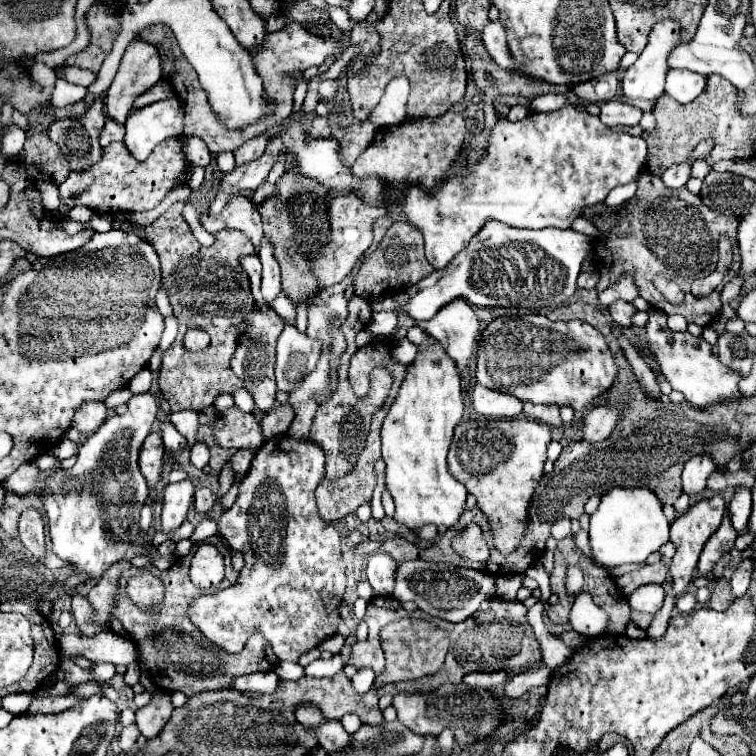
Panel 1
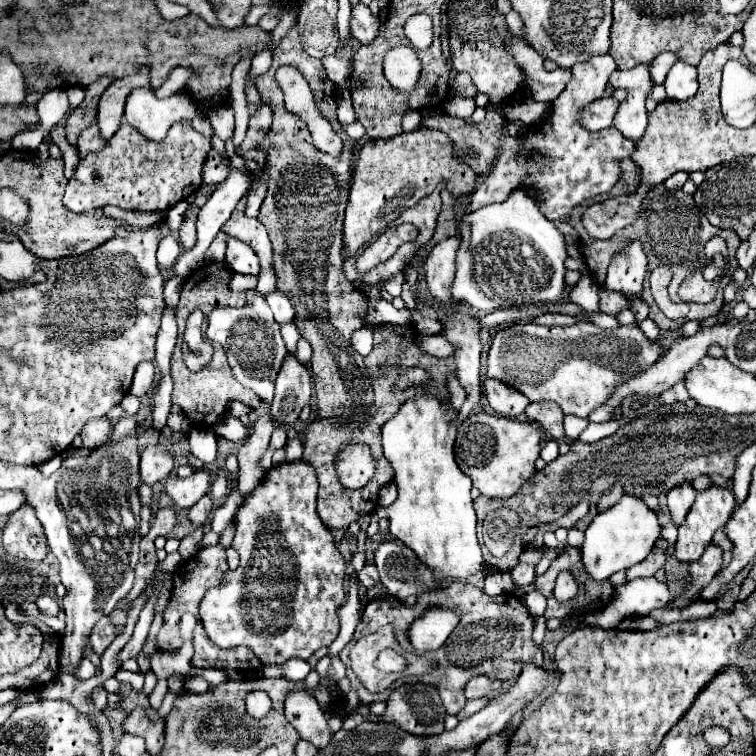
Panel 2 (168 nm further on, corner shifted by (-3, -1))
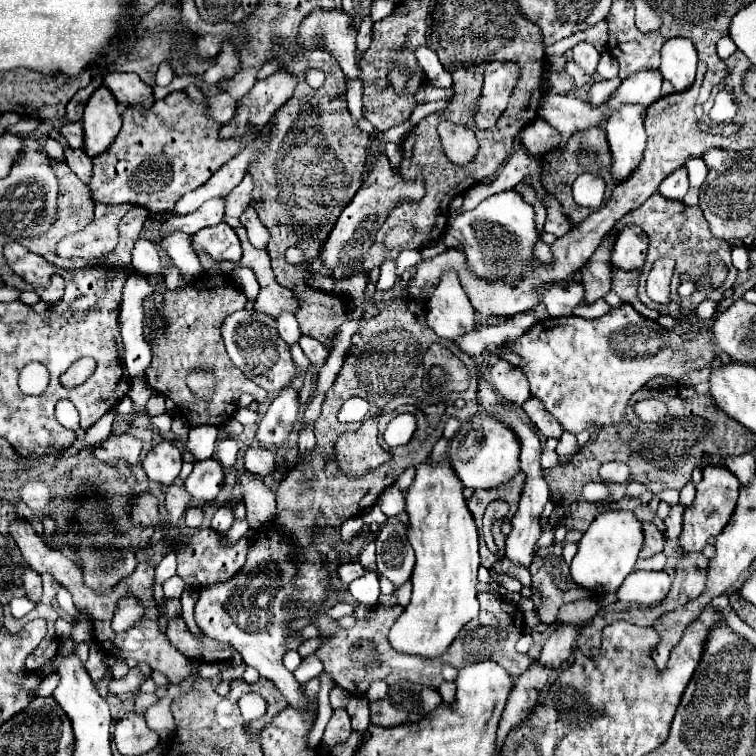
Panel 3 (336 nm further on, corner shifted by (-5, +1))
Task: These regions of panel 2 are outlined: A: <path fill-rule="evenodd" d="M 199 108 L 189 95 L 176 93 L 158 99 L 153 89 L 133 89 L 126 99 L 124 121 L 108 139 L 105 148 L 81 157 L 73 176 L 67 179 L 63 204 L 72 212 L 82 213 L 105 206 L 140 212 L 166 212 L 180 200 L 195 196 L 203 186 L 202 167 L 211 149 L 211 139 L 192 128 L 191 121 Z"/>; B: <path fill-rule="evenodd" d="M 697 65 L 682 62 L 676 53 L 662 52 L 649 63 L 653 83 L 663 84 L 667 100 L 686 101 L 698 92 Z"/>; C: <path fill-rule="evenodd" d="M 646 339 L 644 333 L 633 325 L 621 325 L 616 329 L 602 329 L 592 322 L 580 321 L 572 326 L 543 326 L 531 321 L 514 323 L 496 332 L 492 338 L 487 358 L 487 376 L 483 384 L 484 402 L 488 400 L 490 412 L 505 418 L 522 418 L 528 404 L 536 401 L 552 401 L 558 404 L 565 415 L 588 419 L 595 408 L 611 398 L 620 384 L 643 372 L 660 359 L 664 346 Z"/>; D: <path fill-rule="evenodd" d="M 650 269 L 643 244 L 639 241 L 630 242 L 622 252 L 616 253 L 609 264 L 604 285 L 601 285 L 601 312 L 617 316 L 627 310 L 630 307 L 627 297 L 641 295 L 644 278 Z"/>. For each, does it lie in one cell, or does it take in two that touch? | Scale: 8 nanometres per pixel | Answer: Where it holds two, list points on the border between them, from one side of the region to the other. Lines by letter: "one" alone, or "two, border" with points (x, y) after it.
A: two, border (124, 120), (151, 141), (160, 141), (177, 121), (186, 120), (190, 123)
B: two, border (679, 59), (671, 66), (663, 83)
C: two, border (488, 379), (497, 379), (510, 385), (530, 402)
D: two, border (604, 285), (610, 291), (618, 291), (627, 296)

